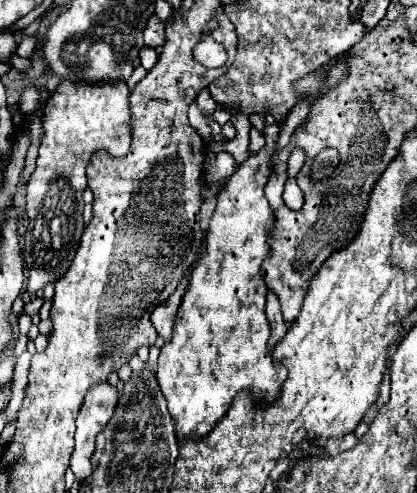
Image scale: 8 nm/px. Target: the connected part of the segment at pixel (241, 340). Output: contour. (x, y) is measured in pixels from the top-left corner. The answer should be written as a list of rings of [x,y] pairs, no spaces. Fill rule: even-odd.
[[[278,124],[266,126],[262,130],[262,136],[266,140],[264,148],[260,148],[258,152],[250,152],[250,156],[242,164],[238,164],[236,172],[226,180],[226,184],[218,192],[216,210],[206,230],[204,250],[192,268],[190,284],[184,292],[174,320],[172,338],[168,344],[164,344],[158,356],[156,378],[168,402],[168,410],[176,422],[180,440],[184,440],[186,436],[206,436],[212,430],[212,426],[218,424],[220,418],[228,412],[234,396],[240,390],[248,390],[254,396],[264,396],[264,400],[272,402],[276,398],[276,392],[280,392],[280,384],[286,380],[286,368],[282,364],[274,364],[274,358],[268,348],[270,324],[264,312],[268,288],[260,270],[262,262],[270,256],[268,240],[276,220],[264,196],[264,186],[272,176],[272,160],[278,152],[278,134]]]

